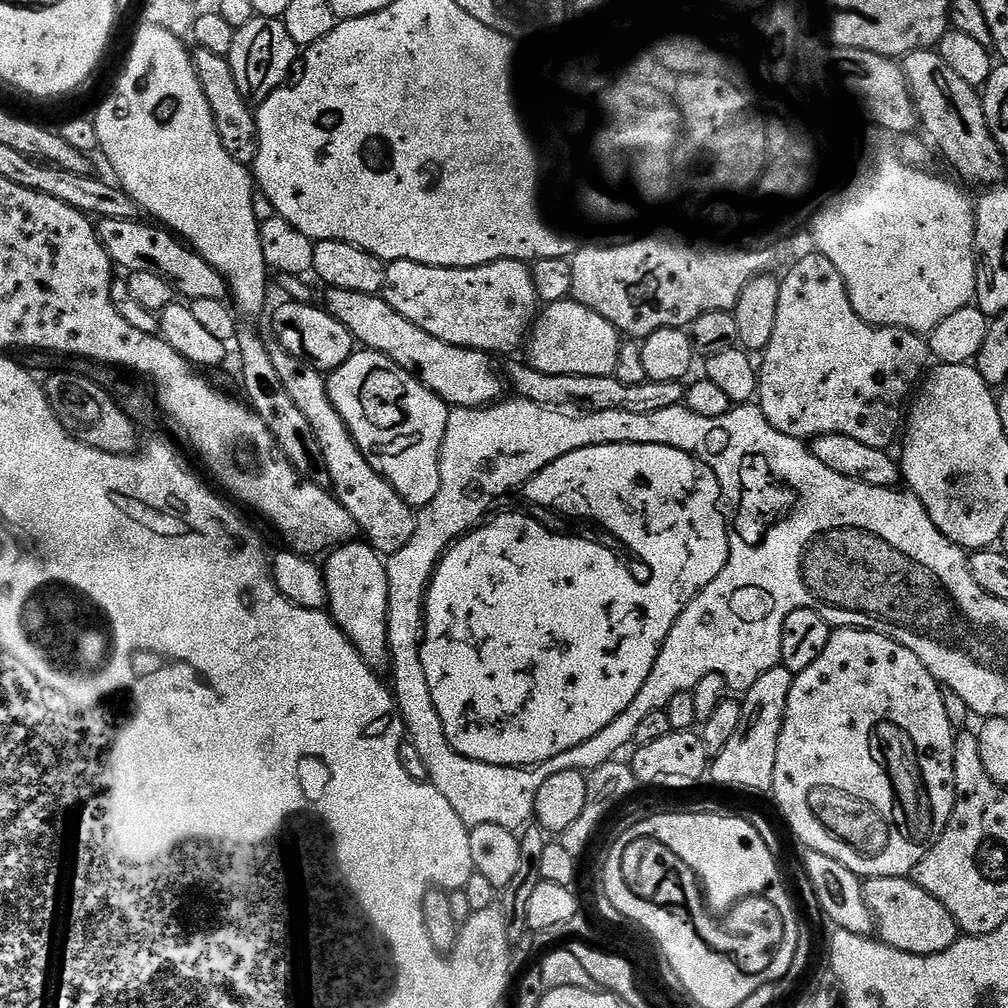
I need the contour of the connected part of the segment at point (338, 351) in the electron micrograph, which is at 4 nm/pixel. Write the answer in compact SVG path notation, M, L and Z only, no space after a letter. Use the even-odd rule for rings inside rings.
M284 302L272 316L272 336L277 340L279 351L302 360L321 374L330 374L349 360L354 351L352 335L329 316L321 307L316 309L306 302Z

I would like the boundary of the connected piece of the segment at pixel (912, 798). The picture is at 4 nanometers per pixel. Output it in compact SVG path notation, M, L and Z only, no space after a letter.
M837 628L833 631L830 642L826 642L826 650L814 662L814 666L806 666L806 670L795 673L790 698L786 702L786 714L782 734L778 738L778 758L774 758L774 782L771 799L776 799L780 812L792 832L805 844L805 849L826 854L842 866L846 866L854 875L861 878L874 876L911 877L912 872L926 858L926 854L940 841L946 826L950 822L950 814L956 801L954 786L954 746L956 736L950 718L946 718L946 706L942 706L942 688L937 684L930 670L918 662L918 657L906 650L889 636L877 632L867 632L861 628Z

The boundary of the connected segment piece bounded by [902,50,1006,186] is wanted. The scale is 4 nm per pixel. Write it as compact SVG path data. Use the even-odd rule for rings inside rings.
M936 50L912 52L903 57L902 67L920 113L922 128L932 135L931 143L936 143L941 154L952 163L955 175L961 181L984 184L980 186L999 185L1003 181L1000 179L1004 176L1006 157L992 136L981 93L971 88Z

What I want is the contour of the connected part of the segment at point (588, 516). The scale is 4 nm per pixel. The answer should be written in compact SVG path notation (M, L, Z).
M603 444L598 447L583 447L582 450L571 451L570 454L563 455L562 458L556 459L550 466L544 468L543 471L536 475L534 479L528 480L522 489L522 495L524 495L528 503L538 508L550 510L568 518L586 520L602 526L620 543L624 544L652 572L648 584L642 584L604 547L598 546L594 542L586 542L582 538L556 534L548 530L536 519L518 512L506 512L496 517L492 522L487 521L479 525L476 529L473 529L471 532L455 541L452 547L444 553L443 560L437 564L435 572L432 573L432 578L426 593L426 627L420 646L420 657L422 658L422 670L426 670L426 682L430 686L430 698L434 698L434 710L438 710L438 718L440 719L442 730L446 734L446 738L450 742L452 749L466 758L477 760L483 764L497 764L503 768L531 769L537 764L550 762L550 758L558 758L558 754L566 754L566 750L574 750L574 746L582 746L582 742L586 742L586 738L594 738L594 734L598 734L598 730L606 730L606 726L610 726L610 722L614 722L614 718L618 718L618 714L622 714L622 710L626 710L626 706L630 706L630 702L634 702L634 698L638 698L638 690L642 690L642 682L646 682L646 678L650 678L650 670L654 670L654 662L658 658L658 654L662 650L662 646L674 626L674 622L681 616L686 606L697 594L700 593L702 589L705 589L710 582L714 582L714 578L725 568L726 562L729 560L729 525L727 517L725 516L724 518L723 514L720 512L720 508L722 509L723 496L721 494L720 483L714 474L714 470L710 470L710 466L706 466L702 461L695 459L690 454L686 454L682 450L674 450L670 446L654 446L653 444Z

